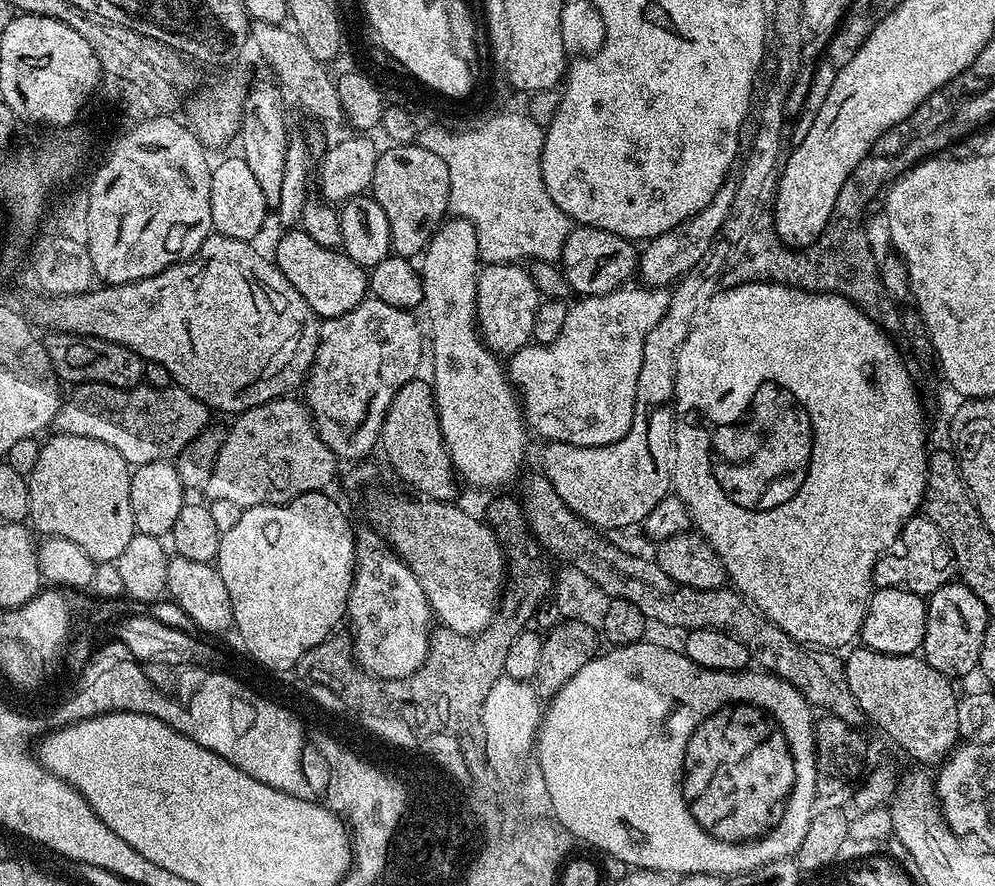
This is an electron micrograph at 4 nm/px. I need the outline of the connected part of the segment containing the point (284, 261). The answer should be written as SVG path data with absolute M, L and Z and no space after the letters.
M288 230L283 235L285 236L276 244L274 263L288 279L290 286L294 286L294 290L298 290L302 298L306 298L317 317L346 314L369 295L369 273L359 268L343 250L318 246L318 242L314 242L314 238L310 238L310 234L303 230Z

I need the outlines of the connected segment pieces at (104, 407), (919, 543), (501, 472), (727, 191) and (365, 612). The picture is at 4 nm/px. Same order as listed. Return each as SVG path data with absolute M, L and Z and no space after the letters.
M78 384L60 401L51 427L65 436L98 438L114 446L130 466L155 460L172 460L210 424L210 410L178 387L115 388L105 384Z
M917 514L906 521L896 545L881 556L872 575L872 583L876 588L905 588L928 598L941 586L949 583L953 576L954 561L948 539L927 516Z
M459 218L445 219L443 223L437 227L436 233L432 236L432 241L430 241L427 248L424 249L418 267L420 270L420 277L422 278L422 290L424 291L422 308L423 311L428 311L428 320L432 323L432 340L430 336L432 376L430 375L430 383L432 386L432 393L436 396L436 413L438 414L438 422L442 430L444 445L448 448L448 456L452 459L452 467L457 477L459 477L463 483L465 480L466 483L473 484L476 488L496 488L499 484L504 484L507 480L515 478L516 471L519 470L520 463L524 460L524 447L528 444L529 433L526 431L524 413L518 403L517 397L514 395L514 389L509 381L505 365L502 363L501 357L484 347L484 341L478 331L476 322L476 277L482 267L482 261L480 259L480 251L478 250L478 234L474 230L472 223L470 223L469 220L461 220Z
M738 179L724 180L718 194L714 194L712 201L702 210L698 210L698 214L694 214L690 218L686 218L686 222L666 230L666 234L647 241L638 252L639 283L649 288L672 286L691 268L698 266L698 262L702 262L704 255L711 250L712 243L716 241L717 234L720 233L726 222L726 218L734 206L734 194L738 194Z
M364 526L364 529L359 529L356 532L356 572L352 576L352 589L348 595L348 611L346 613L347 623L352 623L352 630L350 630L350 637L352 640L352 650L355 652L356 663L371 676L376 676L378 679L402 679L410 674L414 674L420 666L423 665L423 660L427 658L428 654L428 637L430 633L430 625L428 620L433 619L432 607L428 605L426 594L422 590L422 586L418 582L418 578L403 562L400 561L399 556L392 550L391 544L388 544L383 536L377 534L371 527Z

